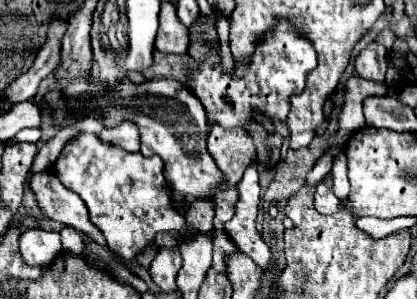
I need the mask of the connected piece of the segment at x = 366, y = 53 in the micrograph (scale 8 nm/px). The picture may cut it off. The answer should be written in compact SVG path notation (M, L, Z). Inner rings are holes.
M379 43L367 45L355 59L357 75L373 79L373 81L385 81L385 71L387 71L385 53L387 53L387 49Z

